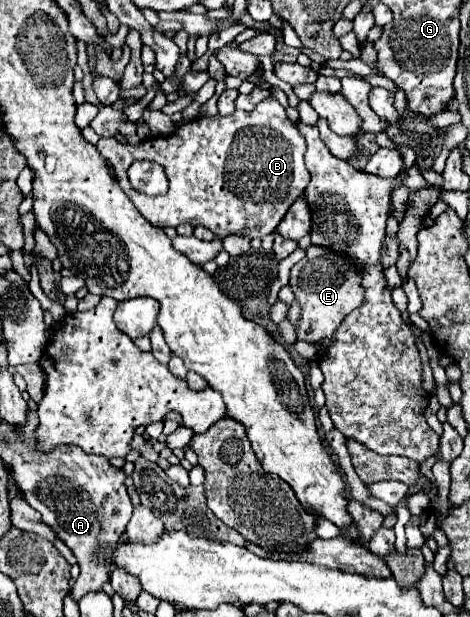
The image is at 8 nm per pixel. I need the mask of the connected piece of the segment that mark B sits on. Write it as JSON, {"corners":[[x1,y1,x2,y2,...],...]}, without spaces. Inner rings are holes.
{"corners":[[273,96,265,98,251,112,235,110,229,116,193,118,171,136,155,136,139,144,101,138,97,150,113,168,123,192,151,224,159,228,177,228,185,222,205,226,221,240,229,234,241,234,245,238,273,234,285,212,309,184,309,172,303,160,305,138],[135,160,161,164,169,178,169,192,149,198,133,189,127,170]]}

